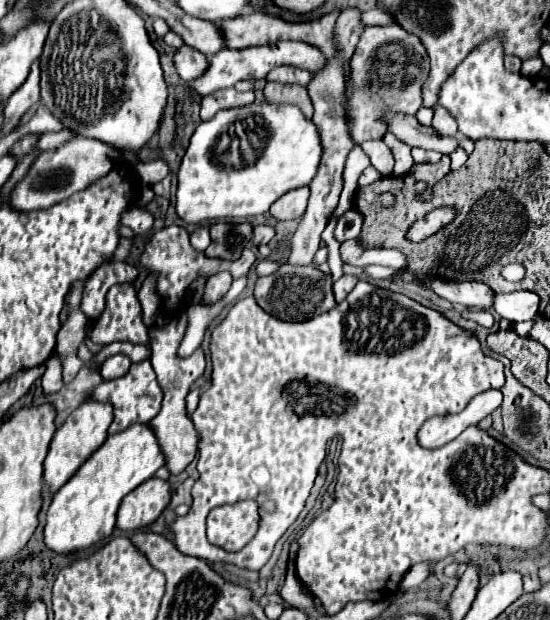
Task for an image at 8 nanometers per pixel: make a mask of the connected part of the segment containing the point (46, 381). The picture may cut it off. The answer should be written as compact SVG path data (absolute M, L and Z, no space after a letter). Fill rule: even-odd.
M51 356L46 362L46 372L41 377L41 386L46 395L59 391L63 386L62 364L59 358Z

